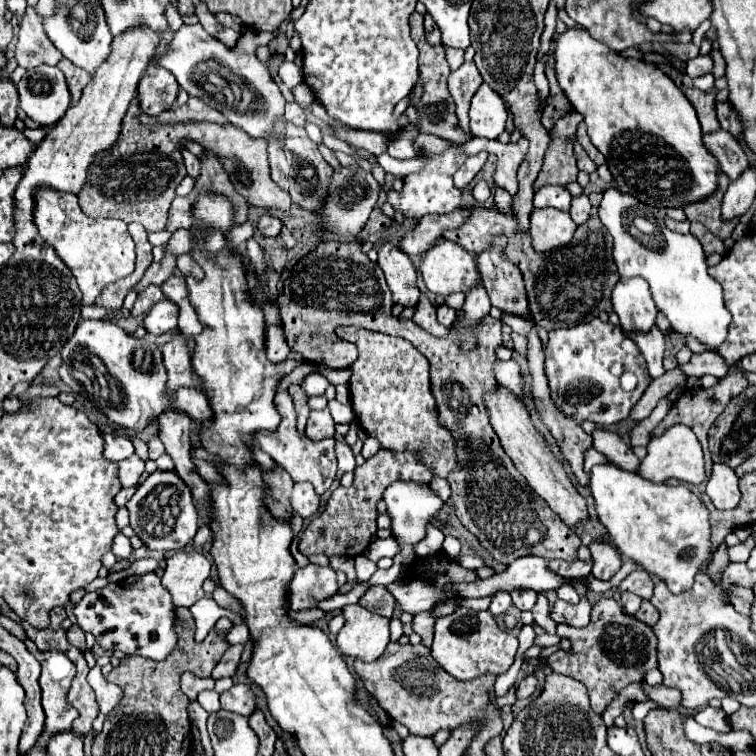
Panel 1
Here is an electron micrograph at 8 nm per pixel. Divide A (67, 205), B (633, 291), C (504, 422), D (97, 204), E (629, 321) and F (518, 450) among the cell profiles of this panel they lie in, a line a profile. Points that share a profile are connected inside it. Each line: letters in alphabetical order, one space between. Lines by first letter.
A
B E
C F
D

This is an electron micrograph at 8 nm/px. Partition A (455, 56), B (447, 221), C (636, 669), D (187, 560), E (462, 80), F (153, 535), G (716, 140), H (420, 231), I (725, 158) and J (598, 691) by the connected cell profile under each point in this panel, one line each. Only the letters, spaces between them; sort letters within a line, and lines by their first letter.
A
B H
C J
D
E
F
G I

